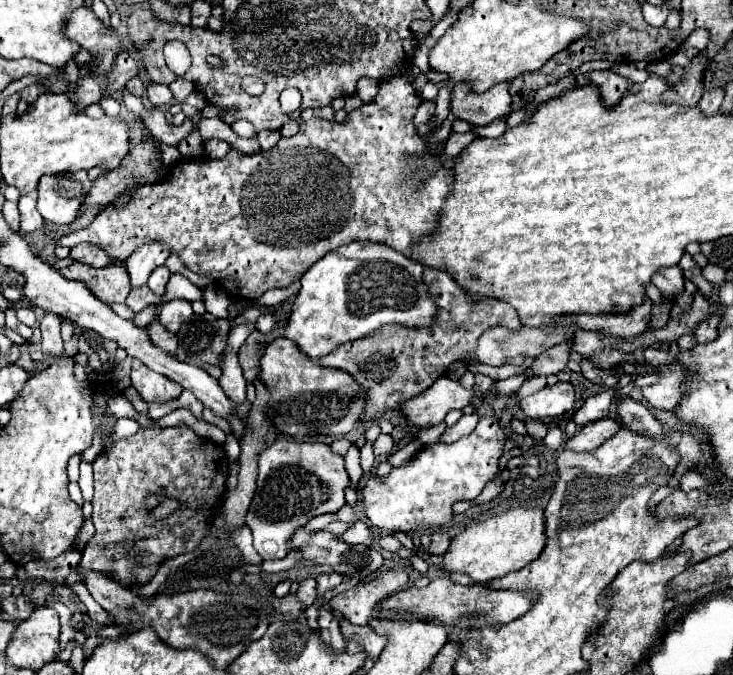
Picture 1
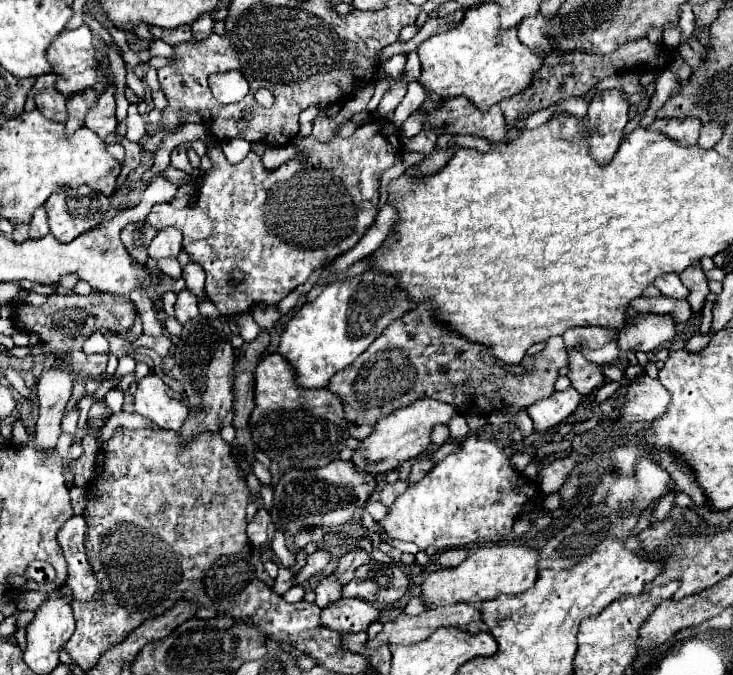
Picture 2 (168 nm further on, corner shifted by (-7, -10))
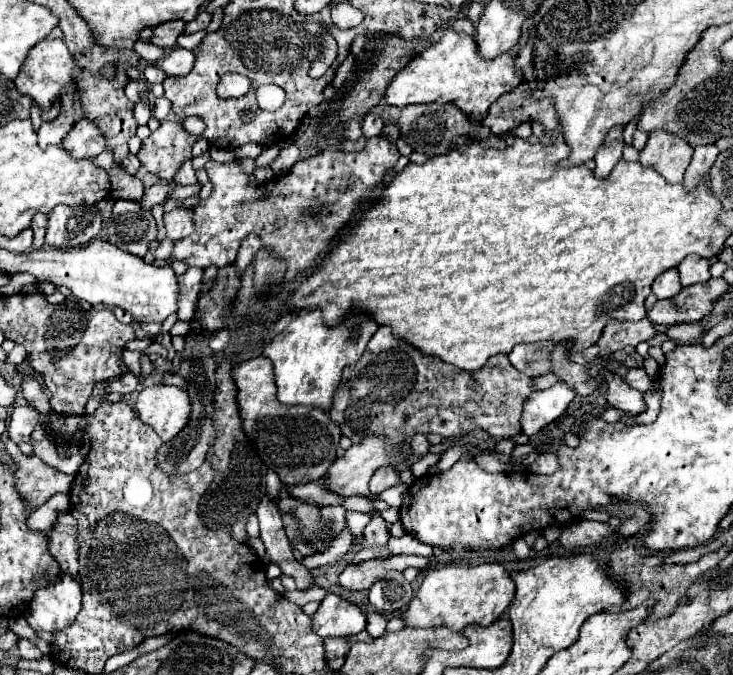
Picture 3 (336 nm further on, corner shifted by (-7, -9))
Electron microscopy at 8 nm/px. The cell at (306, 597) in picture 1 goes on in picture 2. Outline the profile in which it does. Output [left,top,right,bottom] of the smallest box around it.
[316,576,342,608]

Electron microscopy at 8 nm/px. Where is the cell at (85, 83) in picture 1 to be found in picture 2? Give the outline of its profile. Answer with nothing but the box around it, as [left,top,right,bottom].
[64,88,96,134]

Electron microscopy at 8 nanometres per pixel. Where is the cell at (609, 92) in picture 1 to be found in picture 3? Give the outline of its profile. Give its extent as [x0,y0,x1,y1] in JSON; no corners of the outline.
[594,129,624,177]

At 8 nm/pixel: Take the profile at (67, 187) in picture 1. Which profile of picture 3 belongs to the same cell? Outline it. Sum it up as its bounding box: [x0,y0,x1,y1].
[46,205,102,247]

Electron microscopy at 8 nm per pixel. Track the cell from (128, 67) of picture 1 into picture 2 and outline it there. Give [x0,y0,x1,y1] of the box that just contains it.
[84,88,118,138]

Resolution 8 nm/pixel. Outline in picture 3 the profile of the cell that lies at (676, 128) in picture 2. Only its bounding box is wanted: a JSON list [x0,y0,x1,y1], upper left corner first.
[640,129,694,183]

